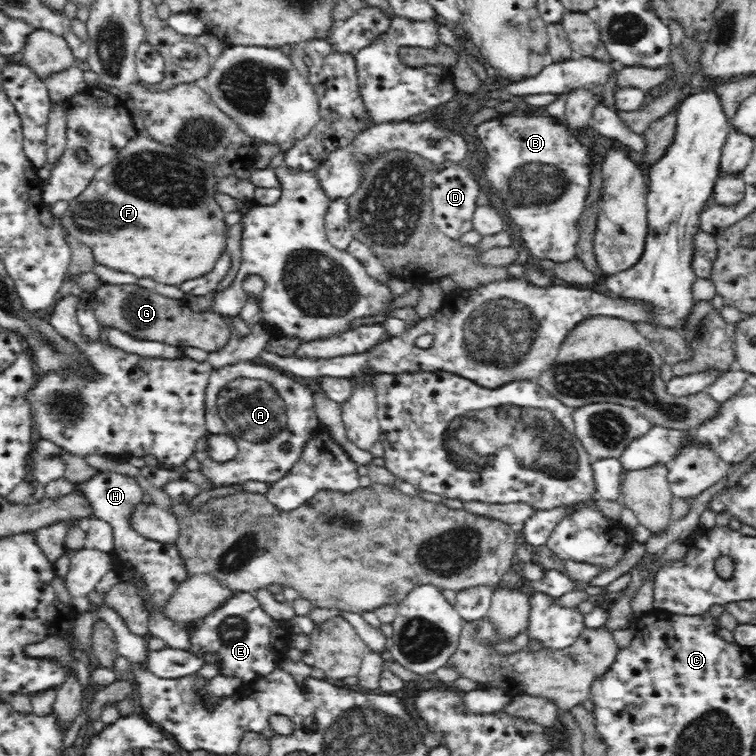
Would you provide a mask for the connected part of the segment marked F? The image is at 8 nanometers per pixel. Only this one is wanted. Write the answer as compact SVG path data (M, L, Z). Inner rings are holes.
M141 134L96 171L85 192L70 202L62 222L68 234L92 249L95 263L179 287L186 280L208 274L226 250L226 214L214 199L218 180L211 176L210 165Z

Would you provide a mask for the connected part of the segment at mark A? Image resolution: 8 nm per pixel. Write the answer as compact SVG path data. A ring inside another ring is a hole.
M253 361L236 362L232 366L214 369L210 374L205 392L205 419L208 433L200 439L196 446L196 460L200 462L199 471L204 474L210 484L214 484L215 488L251 481L269 484L278 482L294 466L303 444L310 439L309 431L318 422L312 393L309 387L296 382L284 372L271 369L267 365L253 363ZM209 433L226 433L231 436L238 447L236 458L223 463L212 460L207 443ZM284 444L289 446L287 451L282 449Z

